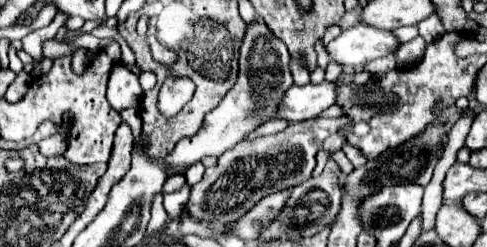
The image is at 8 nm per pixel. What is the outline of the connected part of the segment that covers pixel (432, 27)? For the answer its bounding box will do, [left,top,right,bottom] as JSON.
[418,16,444,42]

